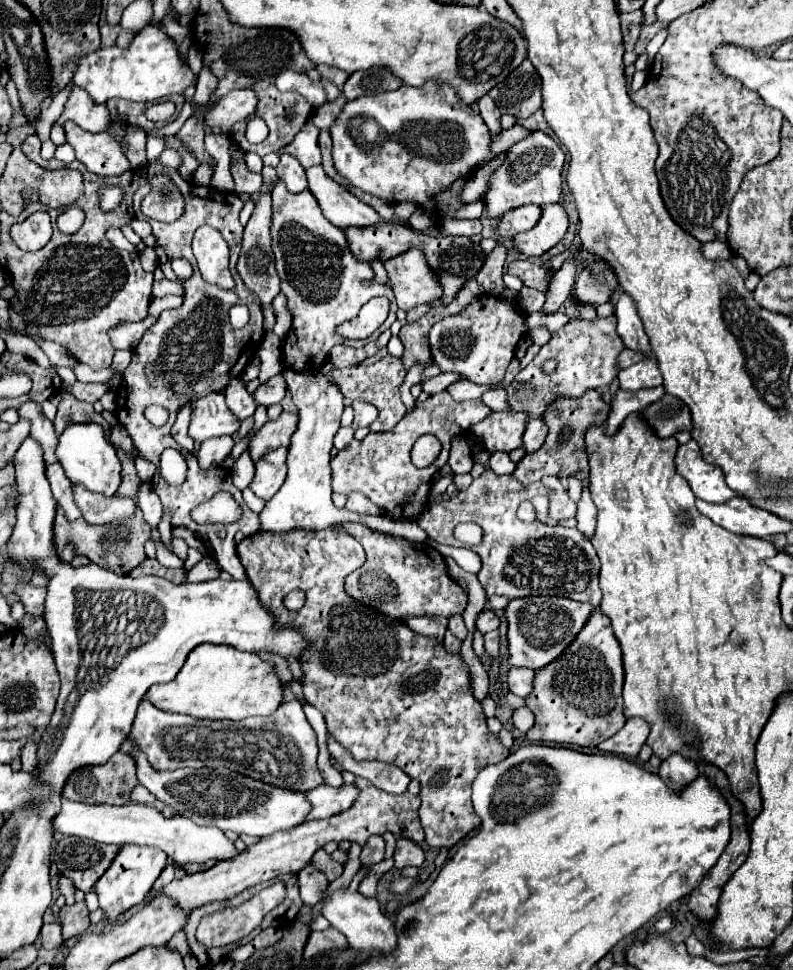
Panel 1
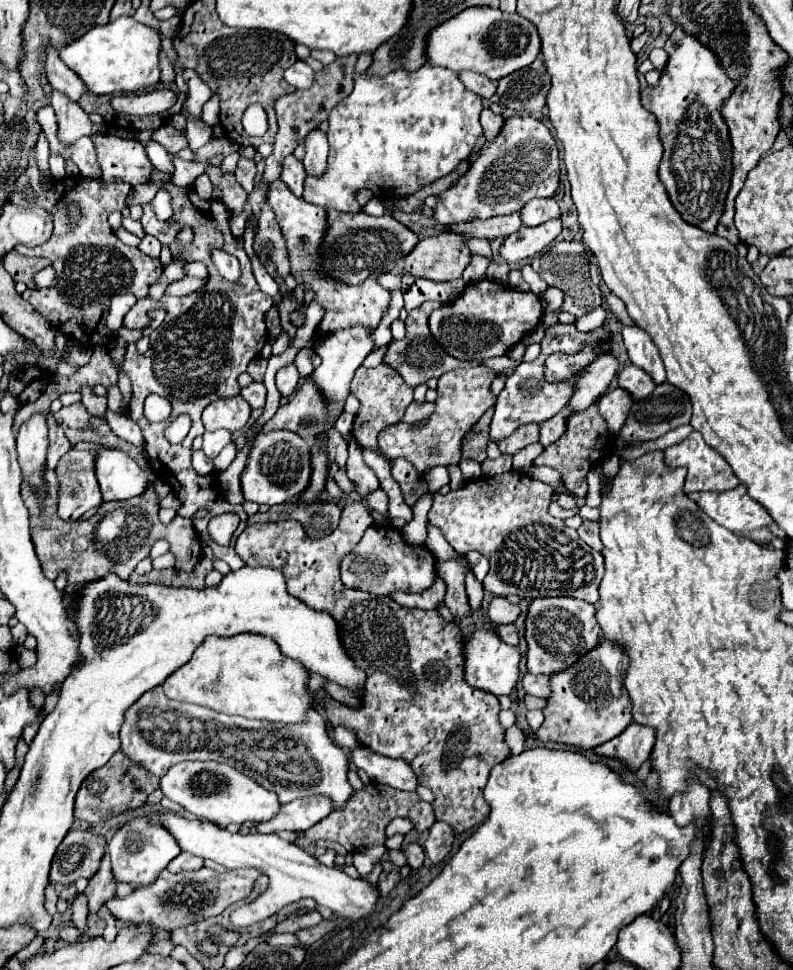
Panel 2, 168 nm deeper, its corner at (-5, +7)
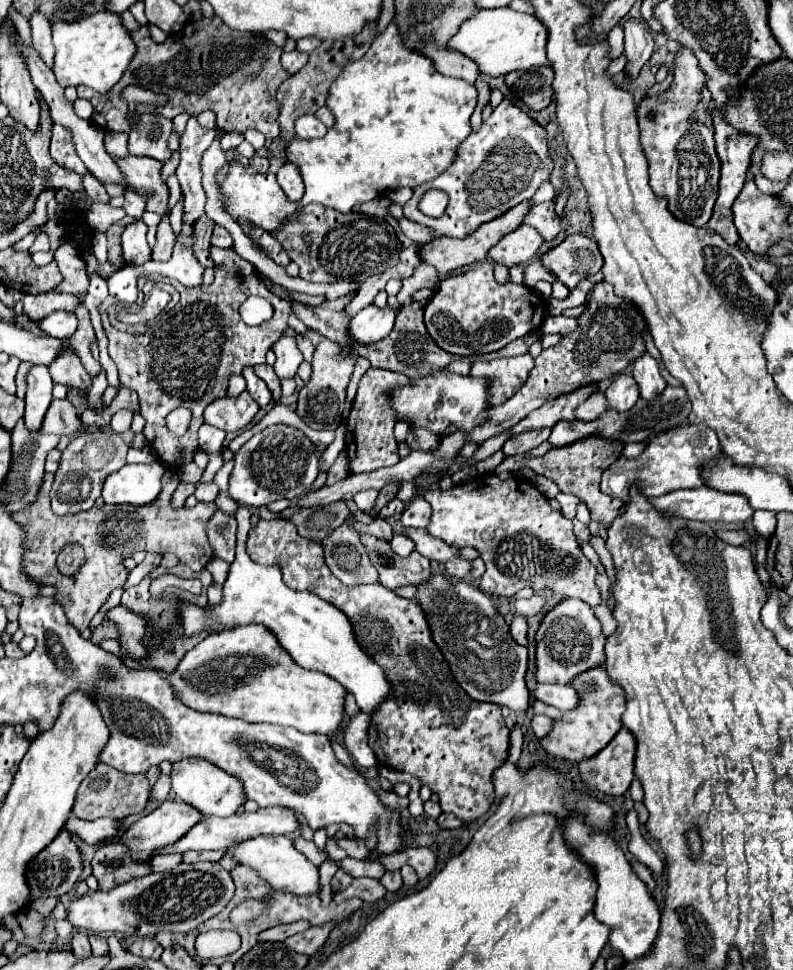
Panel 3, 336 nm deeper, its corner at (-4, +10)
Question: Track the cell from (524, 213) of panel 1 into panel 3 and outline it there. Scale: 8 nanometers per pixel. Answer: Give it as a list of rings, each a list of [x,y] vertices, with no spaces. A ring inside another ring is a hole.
[[[544,201],[544,203],[534,205],[530,213],[526,215],[524,223],[534,227],[548,241],[556,239],[556,235],[560,233],[560,219],[554,213],[554,201]]]

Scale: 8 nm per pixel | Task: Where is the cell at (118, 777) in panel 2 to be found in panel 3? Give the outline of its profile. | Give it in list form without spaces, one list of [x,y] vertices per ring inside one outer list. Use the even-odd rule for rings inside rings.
[[[96,765],[88,777],[80,783],[76,791],[76,801],[72,807],[72,813],[78,819],[98,819],[98,817],[114,817],[114,819],[124,819],[132,813],[140,813],[146,803],[148,803],[148,779],[146,775],[126,775],[110,765]]]

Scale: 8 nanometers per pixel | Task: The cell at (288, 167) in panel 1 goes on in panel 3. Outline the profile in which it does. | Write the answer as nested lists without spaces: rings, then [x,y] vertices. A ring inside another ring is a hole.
[[[286,161],[280,167],[280,171],[276,173],[276,181],[282,187],[284,195],[288,197],[288,201],[296,201],[298,203],[302,199],[302,195],[304,195],[304,183],[302,183],[300,171],[292,163]]]

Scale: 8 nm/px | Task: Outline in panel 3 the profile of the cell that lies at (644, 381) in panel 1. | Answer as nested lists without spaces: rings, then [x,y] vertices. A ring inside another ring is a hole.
[[[618,375],[612,381],[612,385],[604,391],[604,397],[608,401],[608,409],[616,409],[622,413],[622,411],[628,411],[640,399],[640,391],[632,377]]]

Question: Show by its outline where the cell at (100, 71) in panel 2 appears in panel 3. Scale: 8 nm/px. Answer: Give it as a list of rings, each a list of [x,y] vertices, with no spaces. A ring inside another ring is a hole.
[[[96,11],[96,15],[84,15],[84,19],[76,19],[76,23],[64,23],[60,19],[52,19],[50,23],[56,49],[54,73],[60,87],[86,85],[98,93],[108,93],[120,81],[136,53],[136,45],[116,13]]]

